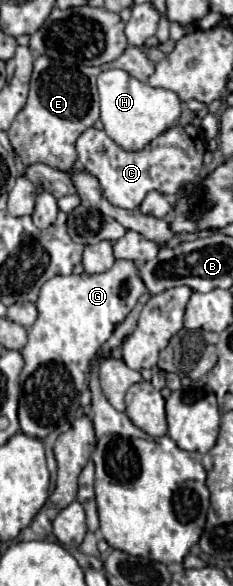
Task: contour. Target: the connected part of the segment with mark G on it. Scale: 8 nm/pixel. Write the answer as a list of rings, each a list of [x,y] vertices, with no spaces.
[[[116,260],[114,266],[102,274],[70,274],[70,276],[54,276],[40,288],[40,298],[36,302],[38,320],[28,332],[28,344],[22,350],[24,368],[20,374],[20,406],[18,420],[20,428],[28,436],[46,438],[50,432],[58,428],[68,414],[78,410],[78,398],[86,388],[86,372],[92,358],[98,354],[102,344],[112,336],[114,328],[126,318],[126,314],[136,306],[138,298],[146,292],[146,286],[138,274],[138,264],[132,260]]]

